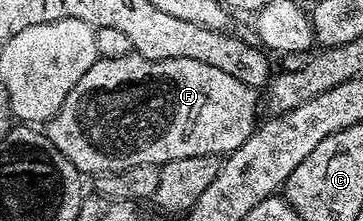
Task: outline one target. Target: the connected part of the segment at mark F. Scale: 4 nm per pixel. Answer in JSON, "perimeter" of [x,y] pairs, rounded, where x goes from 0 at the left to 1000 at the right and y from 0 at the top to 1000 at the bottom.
{"perimeter":[[[369,240],[344,258],[273,262],[245,330],[190,403],[179,475],[129,543],[124,606],[152,670],[240,801],[306,792],[413,738],[446,747],[499,710],[623,710],[702,593],[702,516],[713,502],[702,430],[705,398],[680,394],[653,367],[653,348],[631,348],[631,330],[609,330],[609,312],[587,312],[587,294],[565,294],[565,276],[405,267]]]}

